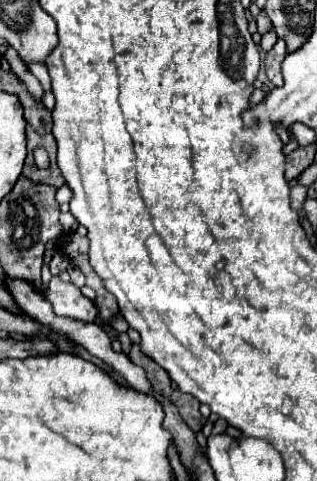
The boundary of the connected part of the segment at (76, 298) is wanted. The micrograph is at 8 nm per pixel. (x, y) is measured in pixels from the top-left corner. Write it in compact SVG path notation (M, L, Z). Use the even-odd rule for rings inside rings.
M53 276L45 290L41 288L35 288L35 290L45 300L49 300L49 304L53 306L53 312L57 312L59 316L69 316L83 322L93 322L97 316L97 308L93 300L83 296L81 290L71 282L63 282L59 276Z

